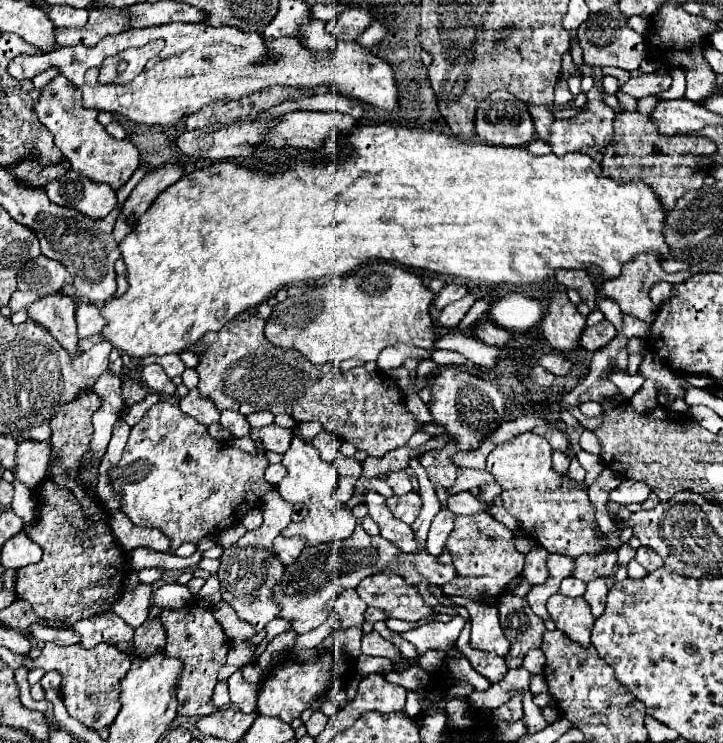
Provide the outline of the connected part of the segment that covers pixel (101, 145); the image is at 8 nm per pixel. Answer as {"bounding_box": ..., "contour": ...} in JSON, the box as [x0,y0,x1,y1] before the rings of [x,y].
{"bounding_box":[34,76,140,190],"contour":[[[56,76],[52,84],[40,92],[34,110],[38,114],[38,120],[54,134],[56,146],[64,152],[64,158],[72,164],[72,168],[88,176],[90,180],[110,184],[114,190],[118,190],[140,166],[138,148],[130,140],[112,138],[104,130],[104,126],[98,124],[98,112],[80,106],[80,90],[76,90],[76,86],[70,86],[64,76]]]}

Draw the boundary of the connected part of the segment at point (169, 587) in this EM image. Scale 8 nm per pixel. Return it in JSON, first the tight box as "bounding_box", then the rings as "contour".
{"bounding_box":[153,583,193,609],"contour":[[[177,583],[166,584],[156,591],[153,605],[163,609],[178,609],[189,604],[193,599],[187,586]]]}

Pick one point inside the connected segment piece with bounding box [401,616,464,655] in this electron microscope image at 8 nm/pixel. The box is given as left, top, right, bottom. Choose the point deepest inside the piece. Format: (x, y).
(439, 635)

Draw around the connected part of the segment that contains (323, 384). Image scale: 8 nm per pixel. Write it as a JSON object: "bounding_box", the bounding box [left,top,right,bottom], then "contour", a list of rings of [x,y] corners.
{"bounding_box":[196,316,422,458],"contour":[[[250,316],[244,322],[230,320],[222,330],[208,332],[204,338],[200,338],[202,344],[206,344],[204,352],[198,354],[200,364],[196,372],[200,374],[198,390],[200,394],[214,400],[216,408],[222,410],[236,410],[244,416],[252,412],[268,410],[272,414],[286,412],[296,422],[320,422],[328,432],[338,434],[344,442],[352,442],[358,446],[358,450],[364,450],[372,458],[382,458],[384,454],[406,446],[410,436],[422,428],[422,422],[418,422],[404,404],[402,392],[398,384],[388,378],[386,374],[374,370],[368,372],[366,368],[352,368],[352,370],[340,370],[334,364],[312,364],[308,362],[300,352],[286,350],[272,346],[264,336],[266,320],[258,316]]]}

